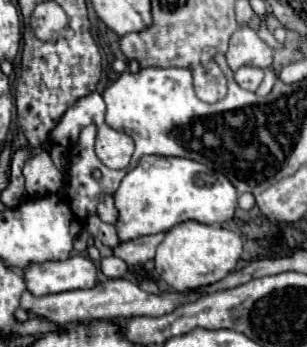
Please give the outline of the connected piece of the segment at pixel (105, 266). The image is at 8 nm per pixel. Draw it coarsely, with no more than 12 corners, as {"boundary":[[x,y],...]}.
{"boundary":[[116,255],[104,257],[100,269],[108,279],[124,277],[128,265]]}

